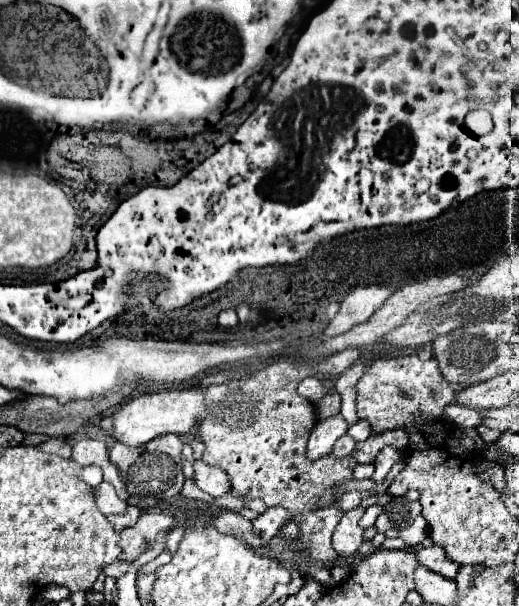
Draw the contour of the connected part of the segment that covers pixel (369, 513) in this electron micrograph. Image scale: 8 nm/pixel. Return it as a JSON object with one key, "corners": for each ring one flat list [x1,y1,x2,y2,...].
{"corners":[[370,506,370,508,364,512,364,516,362,516,362,520,360,520,360,526,362,526,362,528,370,528,370,526,374,526,376,518,380,516,380,512,382,512,380,506]]}

